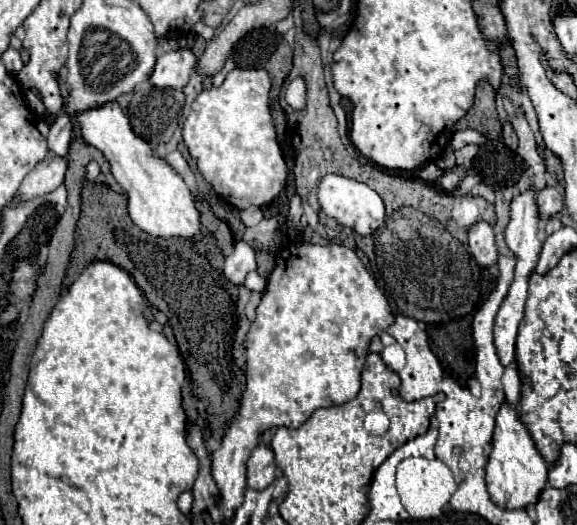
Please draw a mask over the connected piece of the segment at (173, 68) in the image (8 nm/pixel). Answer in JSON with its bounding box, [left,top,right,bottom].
[148,48,196,90]

